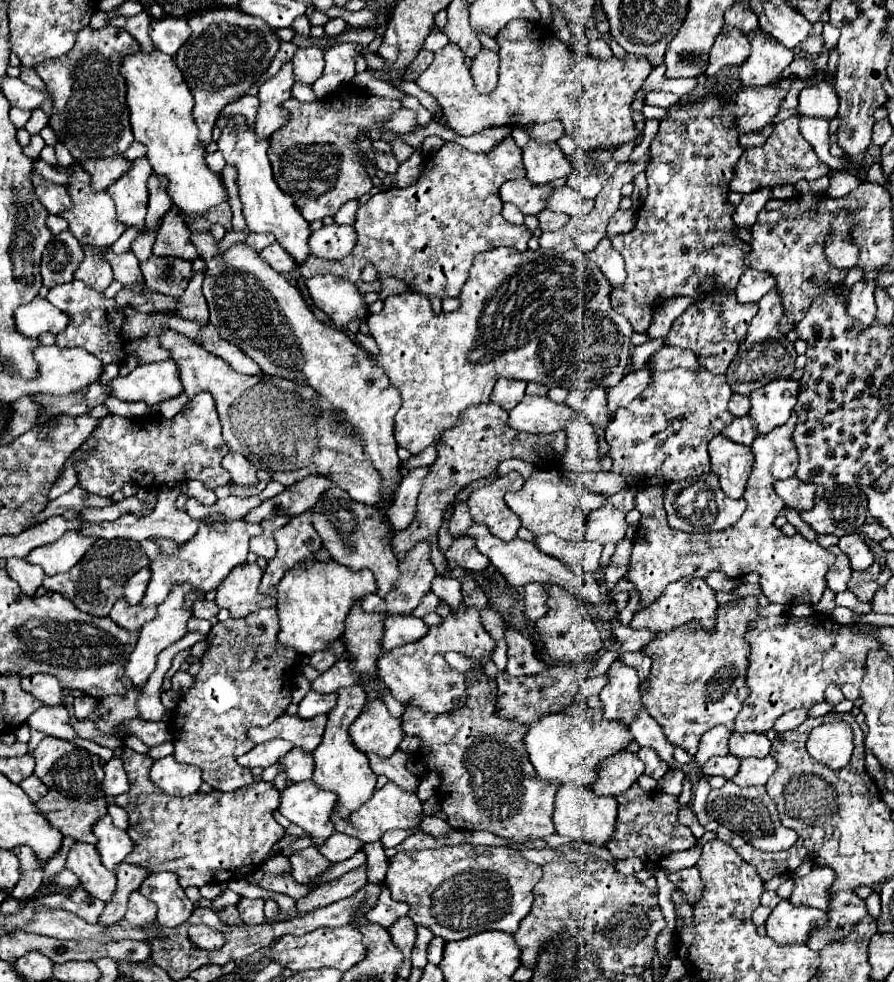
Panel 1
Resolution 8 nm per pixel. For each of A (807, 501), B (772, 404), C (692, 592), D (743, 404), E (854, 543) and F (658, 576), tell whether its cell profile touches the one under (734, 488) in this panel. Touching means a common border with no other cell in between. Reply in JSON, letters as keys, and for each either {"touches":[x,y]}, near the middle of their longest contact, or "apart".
{"A":"apart","B":"apart","C":"apart","D":"apart","E":"apart","F":{"touches":[751,470]}}

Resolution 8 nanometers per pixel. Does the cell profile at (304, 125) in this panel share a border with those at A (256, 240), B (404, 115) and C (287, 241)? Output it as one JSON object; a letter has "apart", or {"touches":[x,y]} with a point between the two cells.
{"A":"apart","B":{"touches":[392,130]},"C":{"touches":[279,186]}}

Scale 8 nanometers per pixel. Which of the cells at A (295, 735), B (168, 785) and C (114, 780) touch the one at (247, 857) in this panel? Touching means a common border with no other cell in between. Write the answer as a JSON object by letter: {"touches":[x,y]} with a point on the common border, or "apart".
{"A":"apart","B":{"touches":[162,790]},"C":{"touches":[126,777]}}

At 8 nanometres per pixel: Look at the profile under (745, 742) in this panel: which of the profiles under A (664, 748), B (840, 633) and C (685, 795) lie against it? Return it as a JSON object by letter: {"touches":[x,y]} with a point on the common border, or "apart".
{"A":"apart","B":{"touches":[748,732]},"C":"apart"}

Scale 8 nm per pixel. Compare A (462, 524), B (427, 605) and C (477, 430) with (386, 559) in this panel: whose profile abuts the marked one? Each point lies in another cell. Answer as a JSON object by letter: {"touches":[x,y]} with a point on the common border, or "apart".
{"A":"apart","B":"apart","C":{"touches":[392,548]}}

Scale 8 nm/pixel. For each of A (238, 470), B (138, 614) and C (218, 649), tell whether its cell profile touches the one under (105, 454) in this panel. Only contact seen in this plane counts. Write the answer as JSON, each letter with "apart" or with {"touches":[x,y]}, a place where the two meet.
{"A":{"touches":[223,467]},"B":"apart","C":"apart"}

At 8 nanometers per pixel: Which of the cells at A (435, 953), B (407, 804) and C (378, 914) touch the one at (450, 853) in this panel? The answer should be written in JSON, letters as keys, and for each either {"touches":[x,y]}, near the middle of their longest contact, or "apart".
{"A":{"touches":[441,937]},"B":"apart","C":{"touches":[396,900]}}

